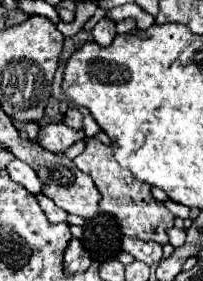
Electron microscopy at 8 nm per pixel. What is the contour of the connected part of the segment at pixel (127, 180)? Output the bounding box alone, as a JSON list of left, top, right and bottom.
[75,138,175,246]

